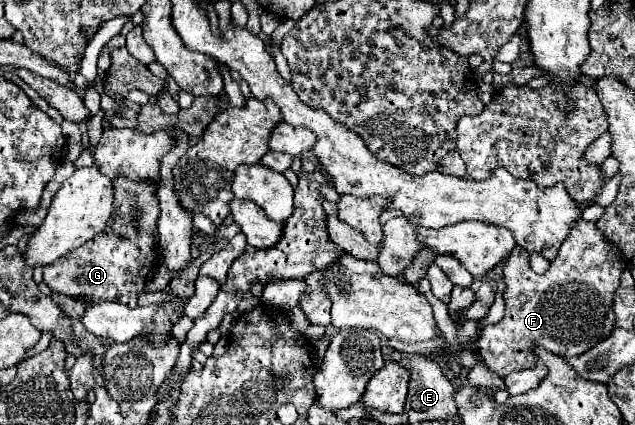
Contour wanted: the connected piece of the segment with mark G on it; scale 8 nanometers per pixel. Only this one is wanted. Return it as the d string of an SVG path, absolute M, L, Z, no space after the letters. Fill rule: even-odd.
M126 175L114 177L114 217L106 233L94 237L82 247L62 255L58 261L44 267L44 283L58 293L70 295L74 299L92 301L116 301L128 307L136 307L136 297L144 289L146 281L160 267L158 253L158 195L152 181L134 181ZM132 211L138 211L136 223Z

